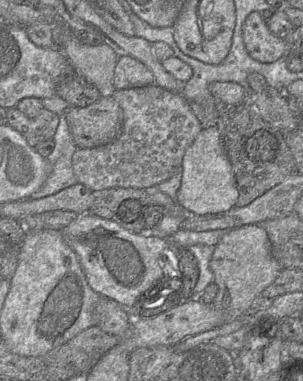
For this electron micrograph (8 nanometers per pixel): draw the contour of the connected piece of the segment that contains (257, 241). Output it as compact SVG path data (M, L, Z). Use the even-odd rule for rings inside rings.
M243 225L226 232L214 246L209 267L218 293L213 305L223 314L224 324L231 322L250 308L255 299L281 272L281 266L271 253L266 231L257 225Z

